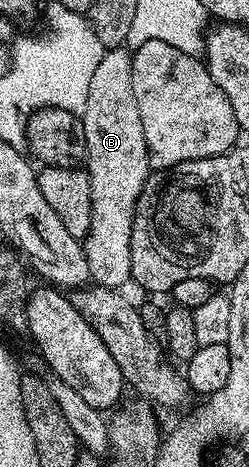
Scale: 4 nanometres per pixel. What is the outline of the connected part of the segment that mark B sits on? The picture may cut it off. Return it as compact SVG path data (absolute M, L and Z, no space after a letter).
M109 48L106 49L104 56L99 60L99 64L95 64L95 73L91 76L91 88L87 88L87 104L85 110L79 115L83 124L83 132L87 136L87 169L89 179L91 180L91 228L87 232L87 236L83 240L85 247L85 255L87 256L87 268L89 269L89 277L96 285L112 286L114 288L124 287L124 282L128 283L131 279L131 220L135 216L135 204L139 200L139 192L143 192L143 184L149 178L151 167L149 165L149 149L147 148L147 140L143 136L143 120L139 120L139 104L135 104L135 92L131 92L131 64L133 63L133 55L125 48Z

